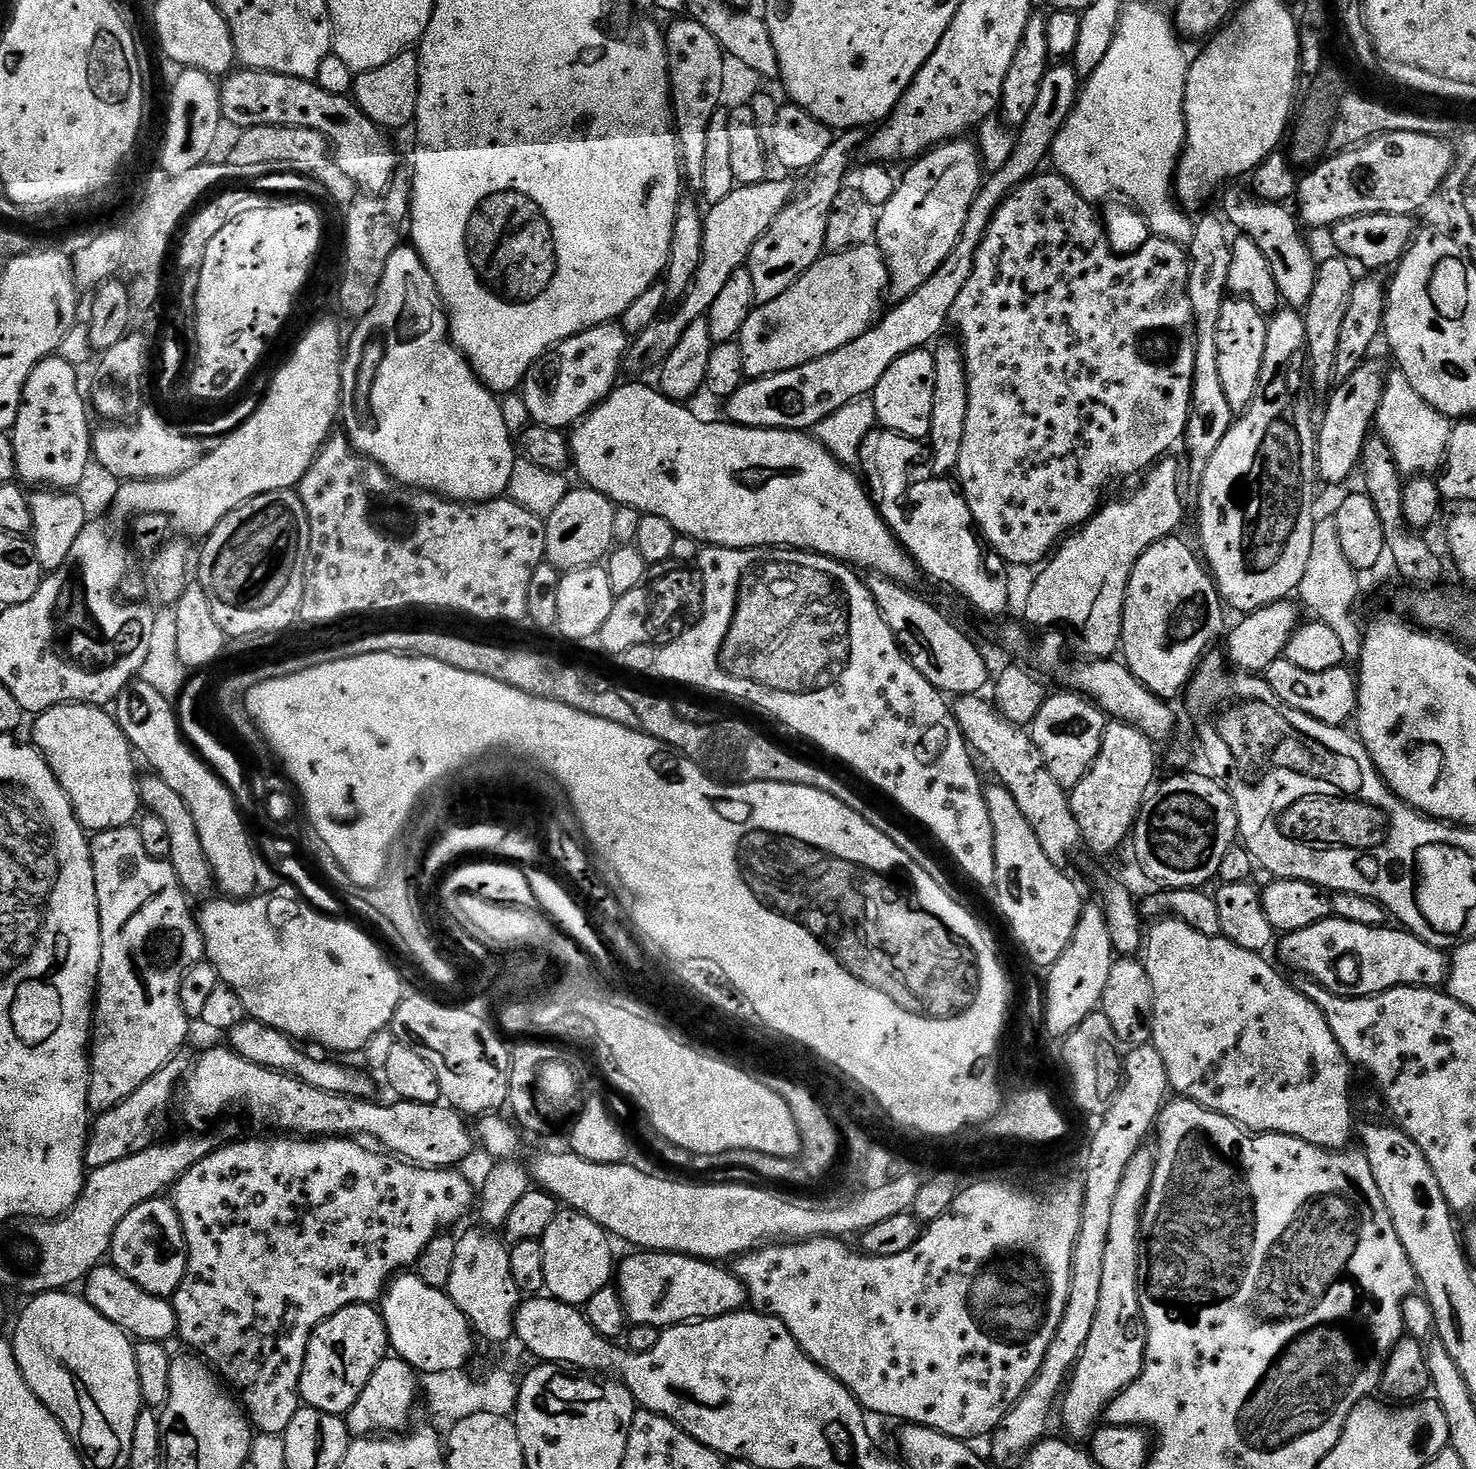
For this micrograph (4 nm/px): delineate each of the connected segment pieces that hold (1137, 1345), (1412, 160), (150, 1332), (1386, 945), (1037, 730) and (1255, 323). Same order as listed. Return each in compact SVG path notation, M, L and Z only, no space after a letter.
M1141 1150L1134 1154L1134 1158L1130 1158L1130 1166L1126 1166L1126 1174L1122 1174L1122 1186L1118 1189L1118 1198L1114 1198L1114 1214L1110 1214L1110 1232L1108 1234L1108 1249L1106 1250L1106 1258L1102 1262L1102 1298L1098 1302L1098 1314L1094 1318L1094 1330L1090 1330L1090 1338L1086 1338L1086 1346L1080 1355L1080 1361L1076 1364L1074 1371L1070 1376L1070 1383L1066 1388L1066 1395L1062 1400L1062 1408L1064 1404L1064 1428L1072 1436L1084 1436L1084 1438L1091 1437L1094 1431L1096 1419L1103 1417L1108 1410L1108 1401L1115 1398L1116 1395L1123 1390L1129 1388L1138 1377L1140 1371L1144 1369L1144 1355L1146 1354L1146 1346L1148 1345L1148 1331L1144 1329L1144 1315L1140 1309L1140 1285L1142 1283L1141 1277L1138 1273L1141 1271L1142 1264L1142 1248L1138 1241L1141 1239L1140 1234L1140 1217L1144 1214L1144 1203L1148 1197L1150 1190L1150 1182L1153 1178L1154 1166L1156 1165L1155 1155L1151 1151Z
M1392 132L1388 136L1377 136L1374 140L1367 140L1365 144L1361 144L1358 148L1352 148L1348 152L1337 151L1336 156L1329 155L1327 158L1321 159L1309 171L1309 176L1299 181L1298 184L1298 201L1300 200L1300 214L1299 219L1309 224L1312 228L1331 229L1333 226L1340 224L1344 220L1350 218L1358 218L1359 216L1369 216L1370 214L1398 214L1399 216L1412 216L1416 214L1419 208L1424 208L1428 203L1433 203L1434 197L1439 193L1440 189L1444 187L1444 180L1452 173L1452 165L1454 163L1453 153L1448 152L1448 148L1444 145L1445 141L1438 136L1431 136L1430 134L1422 134L1421 132Z
M93 1268L83 1281L82 1295L86 1302L90 1302L90 1306L94 1306L94 1310L98 1310L98 1314L102 1314L102 1318L110 1318L110 1322L128 1333L133 1341L149 1340L164 1344L171 1336L177 1335L175 1303L171 1299L142 1290L142 1286L126 1278L126 1274L122 1274L117 1268Z
M1329 918L1306 930L1285 932L1279 937L1280 956L1288 968L1308 976L1309 981L1321 984L1325 990L1335 996L1376 996L1391 988L1434 988L1439 989L1448 979L1450 960L1441 949L1422 942L1413 932L1399 926L1358 926L1358 922L1346 922Z
M1071 690L1063 691L1057 696L1056 693L1049 695L1042 710L1038 710L1038 714L1032 720L1030 731L1034 746L1042 750L1042 762L1046 762L1046 770L1050 770L1054 782L1070 790L1078 786L1078 782L1082 782L1094 758L1098 758L1104 741L1106 716L1088 697Z
M1247 298L1225 299L1224 305L1218 310L1218 330L1215 334L1218 342L1218 378L1222 378L1222 390L1226 394L1226 402L1230 402L1230 410L1233 414L1243 413L1256 396L1258 378L1262 374L1262 358L1266 354L1267 333L1268 320Z

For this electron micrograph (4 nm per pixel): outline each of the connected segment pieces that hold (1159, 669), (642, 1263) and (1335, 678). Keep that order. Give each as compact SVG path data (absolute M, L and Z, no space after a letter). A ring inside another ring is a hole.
M1176 539L1154 542L1154 546L1146 549L1142 558L1138 558L1126 590L1120 635L1123 663L1128 665L1128 669L1134 674L1134 678L1138 678L1138 682L1142 682L1142 686L1150 689L1159 700L1169 702L1175 701L1175 696L1187 689L1188 681L1196 673L1196 668L1206 653L1215 645L1212 643L1219 638L1220 631L1222 636L1225 631L1224 612L1226 613L1216 582L1202 563L1201 557Z
M637 1251L618 1264L618 1291L624 1302L624 1312L632 1324L645 1324L661 1330L676 1324L690 1324L698 1320L713 1320L731 1312L741 1311L746 1304L746 1293L735 1271L728 1272L719 1263L694 1256L681 1256L679 1252Z
M1281 658L1270 662L1270 666L1262 675L1270 690L1278 694L1283 704L1294 710L1302 710L1302 714L1310 714L1310 718L1338 728L1347 725L1347 720L1351 721L1355 717L1358 680L1347 667L1341 666L1321 672L1302 670L1299 666L1294 666L1294 662Z

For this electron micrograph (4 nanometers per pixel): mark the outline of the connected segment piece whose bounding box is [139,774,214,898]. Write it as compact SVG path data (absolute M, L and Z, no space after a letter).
M148 774L145 780L143 777L139 781L139 786L141 805L151 815L162 818L162 823L166 825L166 830L170 834L168 860L174 866L174 874L178 874L178 882L189 897L204 895L207 897L209 895L207 892L214 888L212 867L206 854L202 852L202 842L198 839L198 826L194 826L194 818L190 815L186 802L178 798L178 794L174 794L174 790L170 790L170 786L166 786L166 782L162 782L155 774Z

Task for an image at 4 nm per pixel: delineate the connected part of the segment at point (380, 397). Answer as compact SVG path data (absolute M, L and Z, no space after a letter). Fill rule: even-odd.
M401 246L396 248L394 254L390 256L390 262L386 262L386 270L382 274L380 289L376 292L376 300L372 304L371 310L365 314L359 321L356 333L352 336L352 341L346 344L346 359L342 364L340 374L340 386L342 389L342 428L352 444L353 449L360 455L368 457L374 463L382 465L389 476L397 484L419 488L425 492L434 492L438 496L443 496L445 500L454 500L465 504L475 504L486 500L494 500L503 497L508 491L510 474L514 474L514 466L518 459L518 448L514 443L513 433L508 431L505 420L502 418L500 409L500 400L484 385L484 381L472 371L468 361L464 356L450 343L450 333L448 330L448 318L442 309L440 295L436 290L436 283L422 258L417 254L416 249L411 246ZM377 334L382 337L384 342L384 357L382 358L381 368L377 372L377 378L373 382L373 392L370 394L370 411L372 410L372 424L364 424L360 417L362 408L355 404L355 375L358 374L359 359L362 358L363 347L369 340Z

